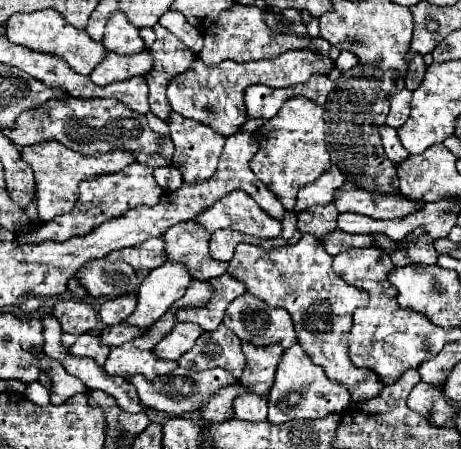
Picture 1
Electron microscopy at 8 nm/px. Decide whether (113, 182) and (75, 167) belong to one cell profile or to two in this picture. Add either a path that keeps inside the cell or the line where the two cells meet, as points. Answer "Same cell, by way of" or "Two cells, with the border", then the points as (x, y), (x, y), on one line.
Two cells, with the border (54, 218), (73, 210), (78, 199), (78, 186), (83, 179), (89, 179), (89, 177), (105, 173), (118, 173), (131, 163), (134, 163), (134, 161)

